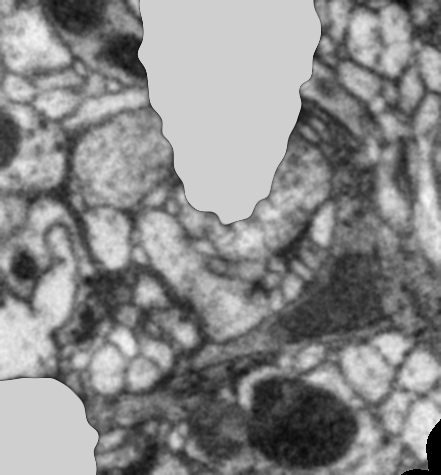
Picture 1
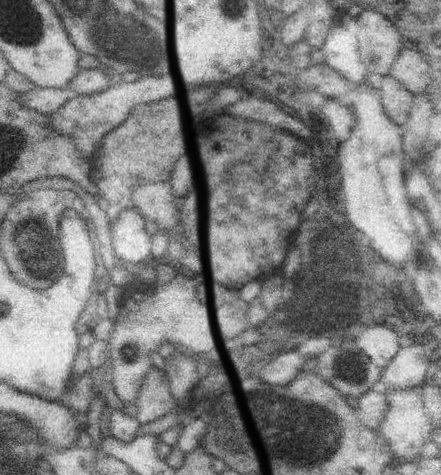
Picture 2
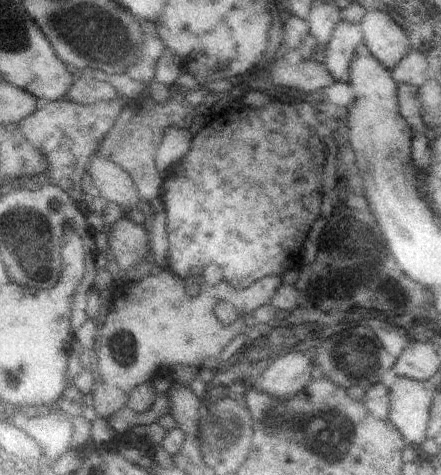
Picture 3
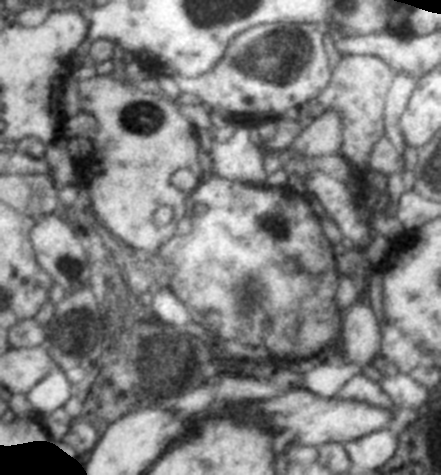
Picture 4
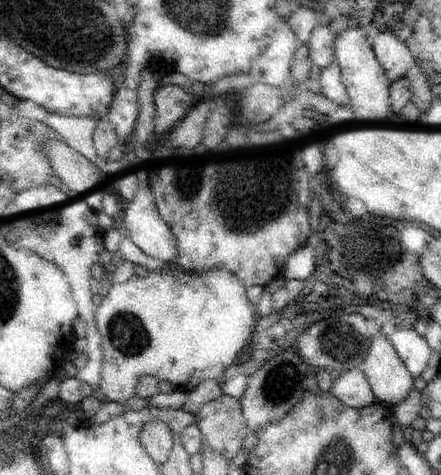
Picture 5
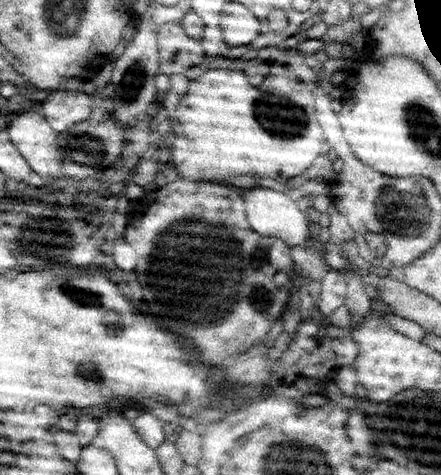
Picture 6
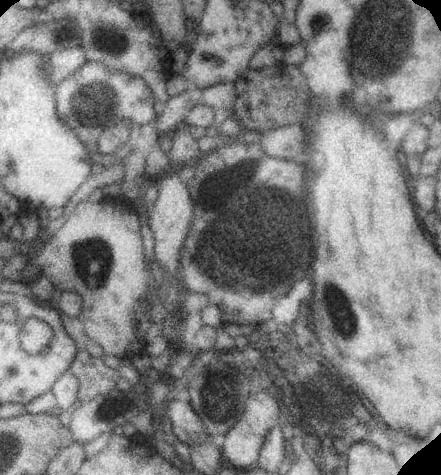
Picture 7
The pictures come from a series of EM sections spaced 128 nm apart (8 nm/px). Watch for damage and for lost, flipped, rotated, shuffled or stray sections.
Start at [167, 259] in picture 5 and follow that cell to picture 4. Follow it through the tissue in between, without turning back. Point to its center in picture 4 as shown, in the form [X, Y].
[237, 161]

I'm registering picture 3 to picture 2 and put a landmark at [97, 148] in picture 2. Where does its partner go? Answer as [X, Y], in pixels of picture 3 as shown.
[83, 152]

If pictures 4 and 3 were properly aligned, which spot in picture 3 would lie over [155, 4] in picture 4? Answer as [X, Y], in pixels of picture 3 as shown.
[12, 361]

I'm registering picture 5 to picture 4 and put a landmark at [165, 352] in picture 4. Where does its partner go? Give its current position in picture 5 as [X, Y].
[342, 247]

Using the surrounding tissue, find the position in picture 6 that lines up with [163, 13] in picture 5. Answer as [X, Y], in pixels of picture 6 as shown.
[324, 453]

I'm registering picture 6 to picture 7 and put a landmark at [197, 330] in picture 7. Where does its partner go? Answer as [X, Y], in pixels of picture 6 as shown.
[156, 167]

